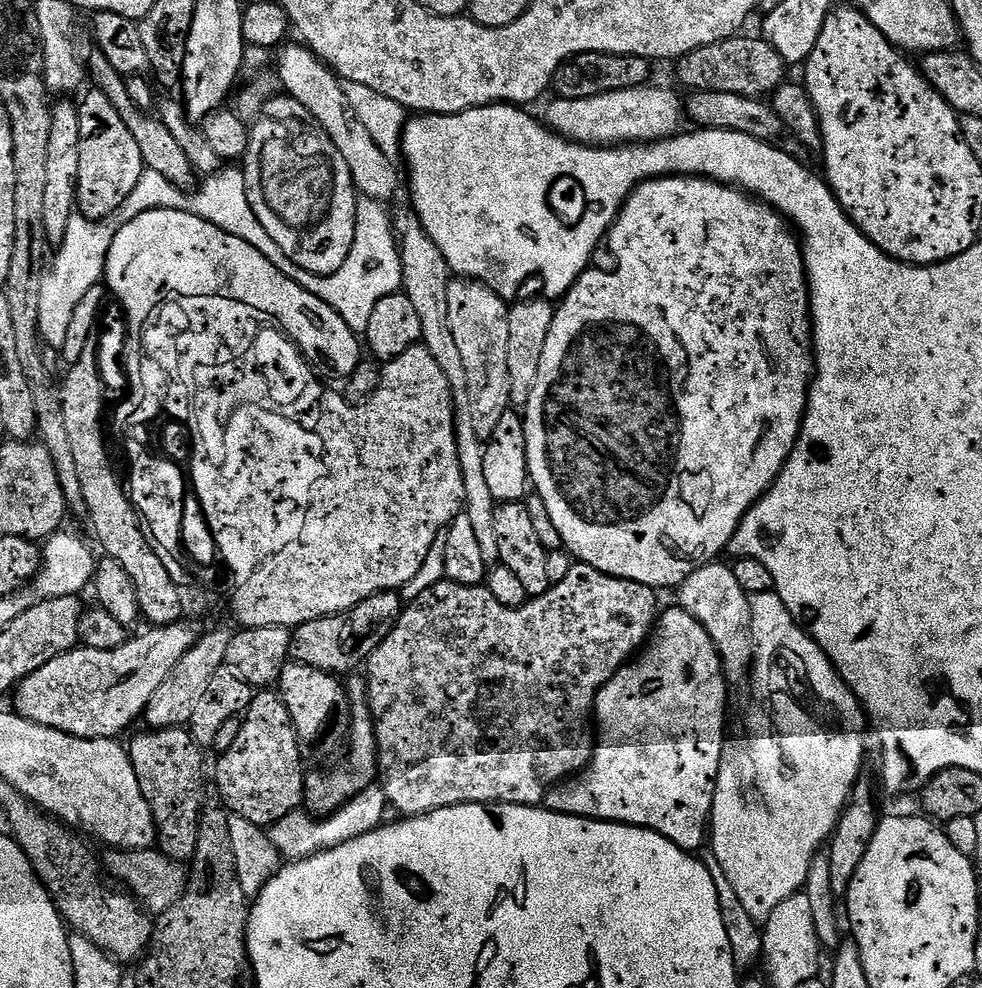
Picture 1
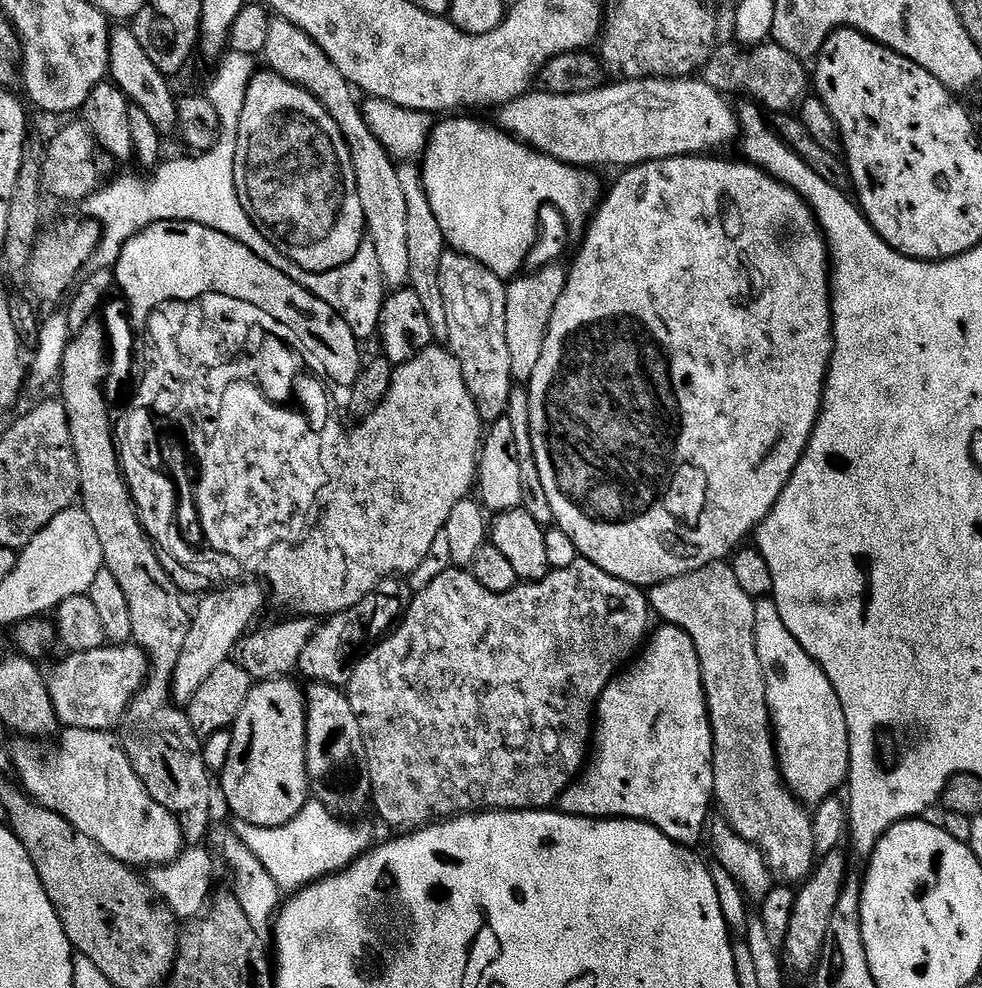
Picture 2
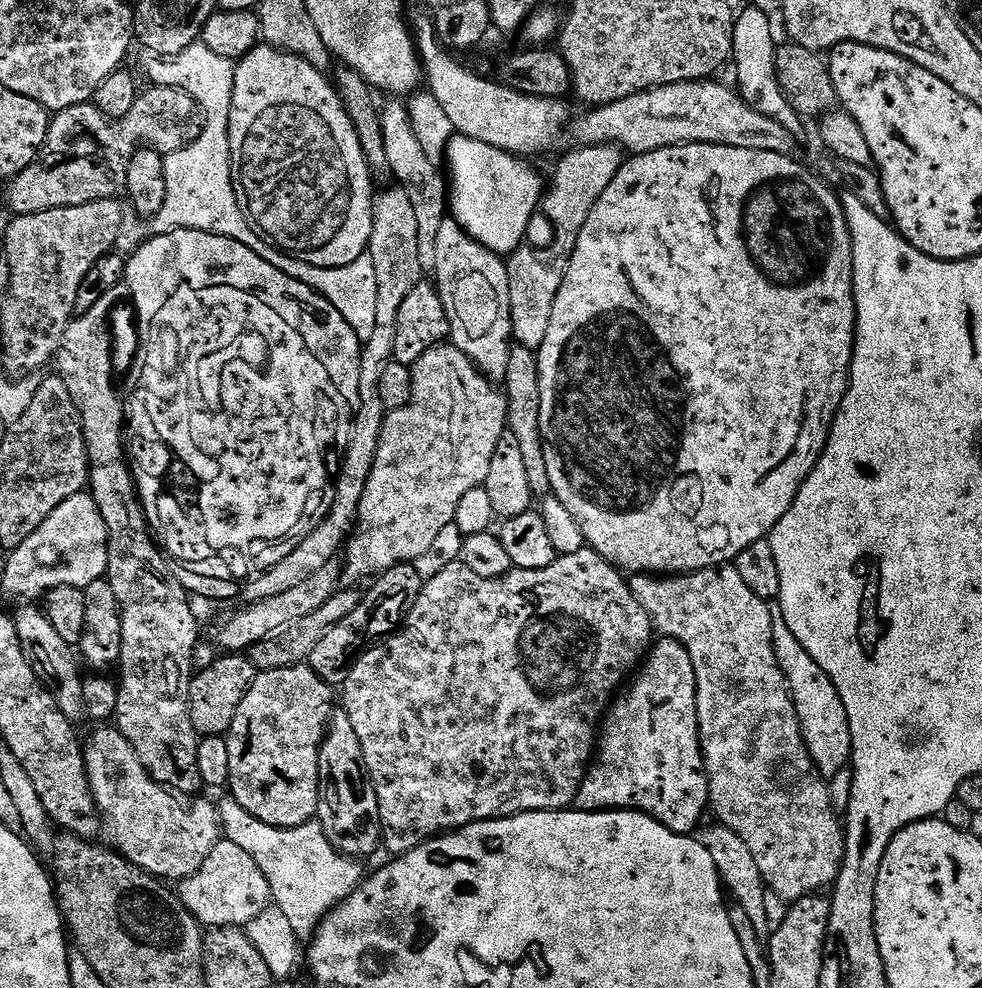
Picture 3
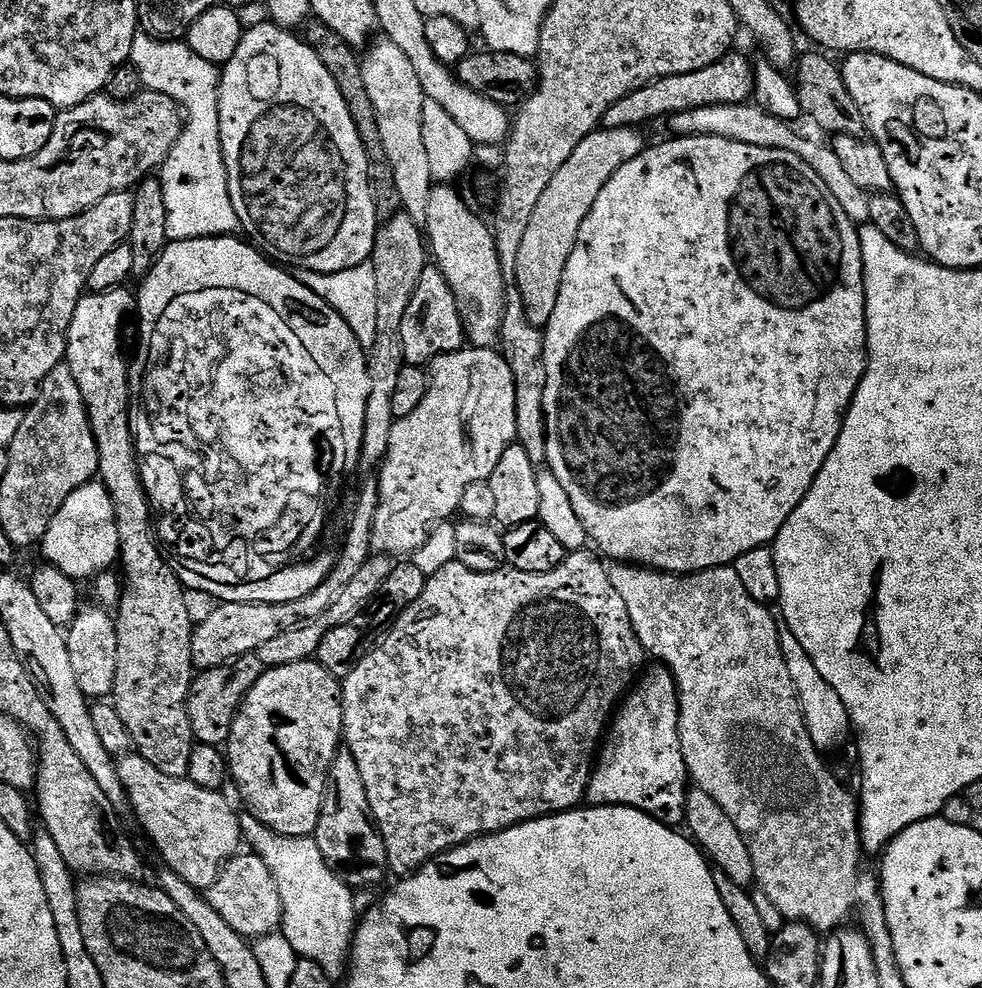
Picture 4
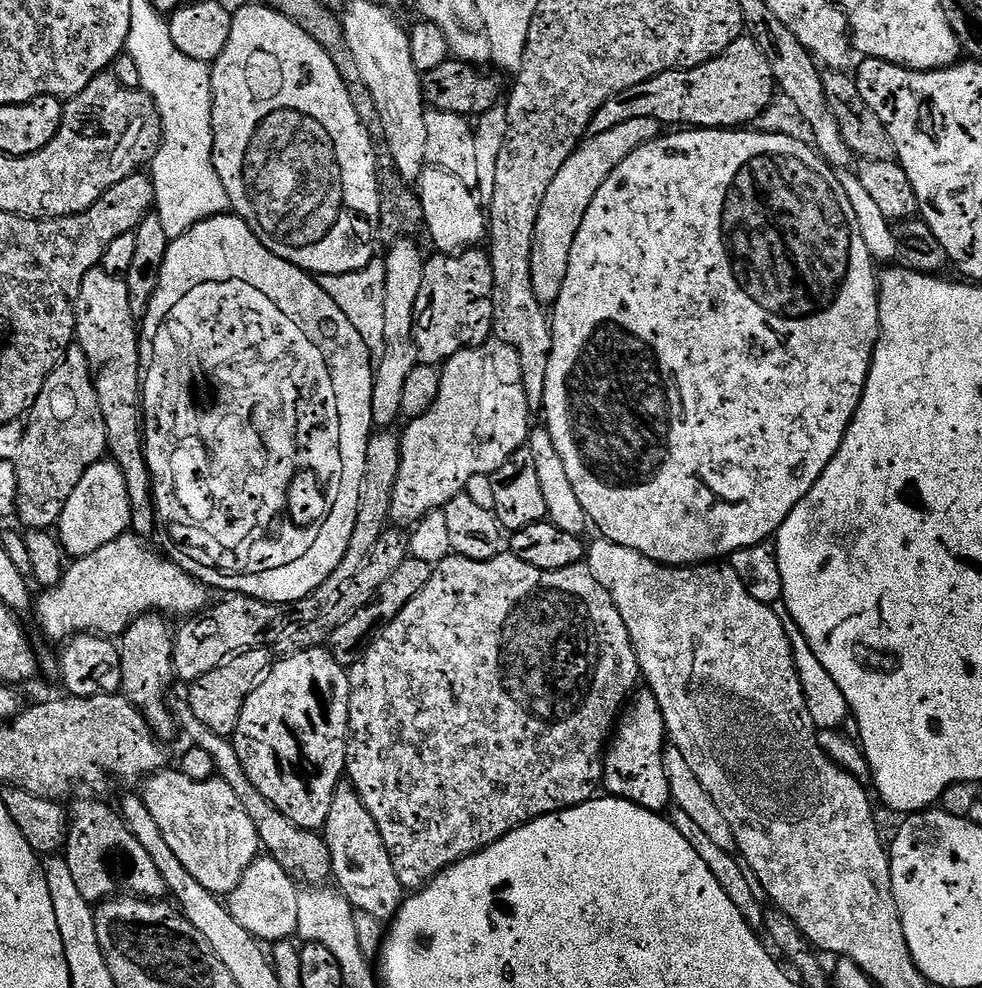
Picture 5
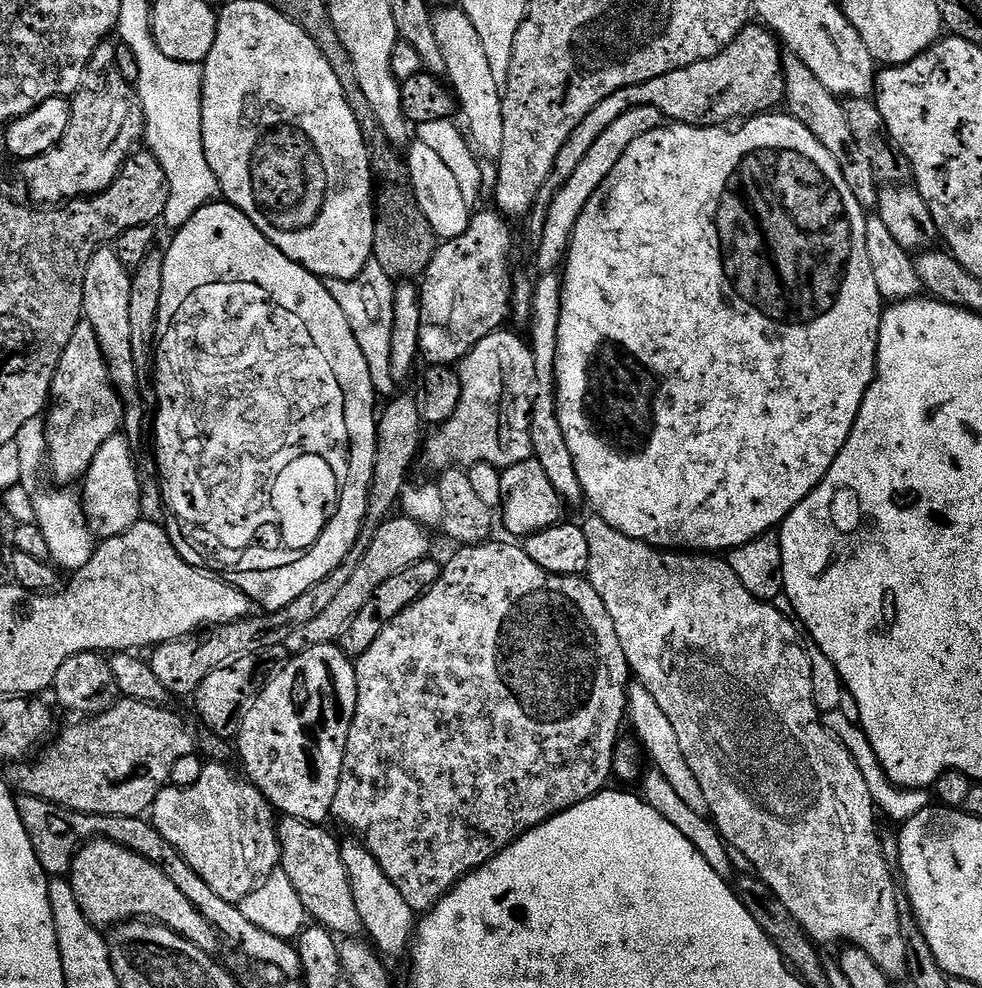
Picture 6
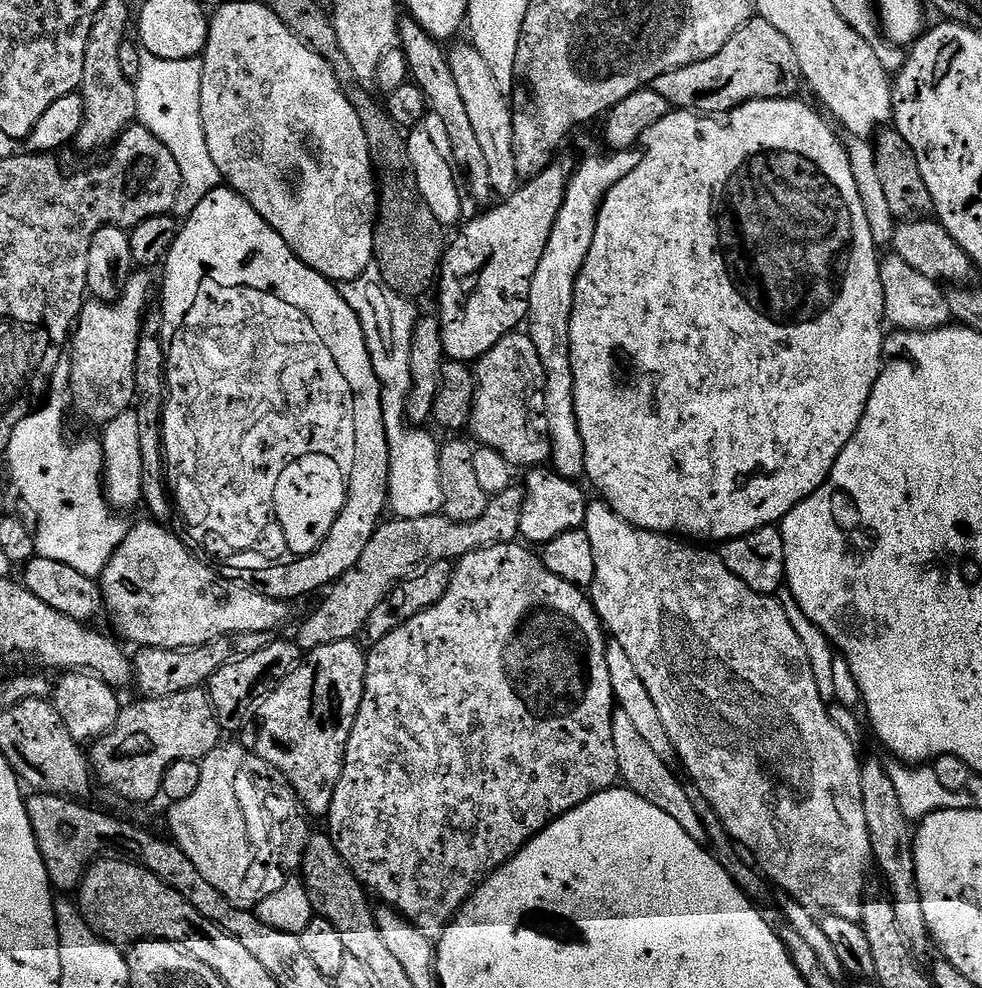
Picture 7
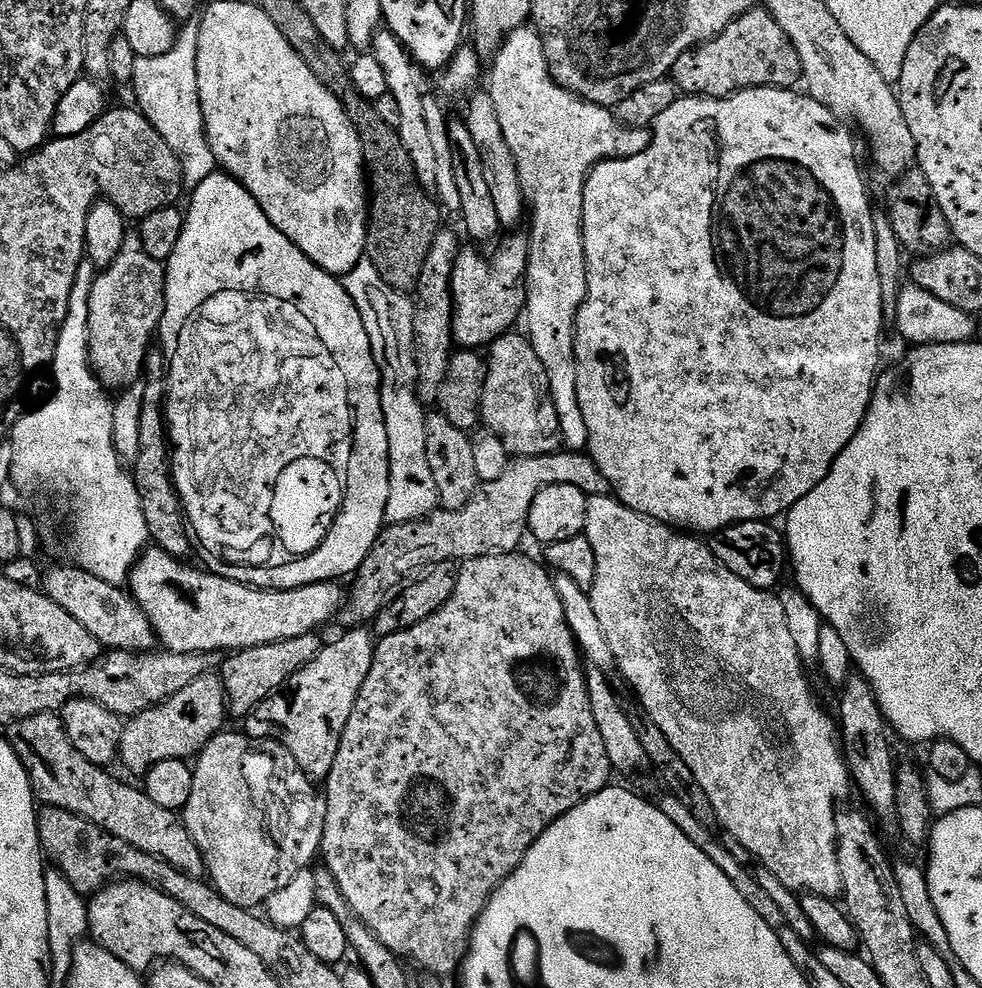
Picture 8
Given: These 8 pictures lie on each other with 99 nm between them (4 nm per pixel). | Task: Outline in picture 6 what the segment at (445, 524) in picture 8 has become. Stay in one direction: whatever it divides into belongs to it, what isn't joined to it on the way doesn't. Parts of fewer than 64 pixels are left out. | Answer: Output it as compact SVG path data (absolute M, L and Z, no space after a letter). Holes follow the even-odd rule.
M403 514L393 515L385 520L367 541L368 549L363 549L354 574L350 574L350 582L346 582L342 590L338 590L330 606L326 606L326 610L322 610L318 618L306 622L306 626L288 634L286 648L289 648L289 653L305 652L314 644L336 644L348 623L356 617L358 610L362 610L362 606L366 606L366 602L370 602L374 590L378 590L382 582L387 582L389 578L394 578L394 574L402 574L402 570L410 570L410 566L429 559L431 552L428 551L432 548L432 540L428 537L428 532L425 525Z

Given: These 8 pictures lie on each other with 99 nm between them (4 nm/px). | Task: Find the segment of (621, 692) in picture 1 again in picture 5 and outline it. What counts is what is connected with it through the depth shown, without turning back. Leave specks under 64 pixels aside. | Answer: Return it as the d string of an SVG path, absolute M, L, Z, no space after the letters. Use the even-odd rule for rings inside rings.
M640 690L627 701L606 748L602 788L613 797L629 800L651 812L663 813L672 800L664 769L666 733L662 710L647 690ZM668 804L668 805L667 805ZM664 807L666 807L664 809Z

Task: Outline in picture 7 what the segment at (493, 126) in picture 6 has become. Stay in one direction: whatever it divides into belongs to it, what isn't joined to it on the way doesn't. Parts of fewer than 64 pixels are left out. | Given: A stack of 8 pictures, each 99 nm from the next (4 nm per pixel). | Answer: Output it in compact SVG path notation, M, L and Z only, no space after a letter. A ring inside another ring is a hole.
M470 42L464 44L453 43L448 52L450 74L454 74L454 82L462 94L462 102L471 124L474 125L474 134L486 157L486 170L490 170L490 186L497 197L507 198L516 191L522 177L518 174L514 162L514 126L512 117L514 108L508 105L509 97L494 82L490 68L482 59L482 54Z

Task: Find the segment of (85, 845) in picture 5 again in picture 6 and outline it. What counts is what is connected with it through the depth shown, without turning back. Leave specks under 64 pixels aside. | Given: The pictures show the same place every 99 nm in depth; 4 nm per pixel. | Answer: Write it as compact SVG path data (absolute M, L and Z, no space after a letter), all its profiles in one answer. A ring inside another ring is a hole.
M89 840L72 860L70 883L82 914L86 914L95 928L108 930L139 918L163 924L182 938L194 942L198 950L209 954L216 954L222 945L215 926L190 906L186 894L182 894L182 890L178 890L178 886L174 886L158 866L154 866L154 862L118 846L113 840Z

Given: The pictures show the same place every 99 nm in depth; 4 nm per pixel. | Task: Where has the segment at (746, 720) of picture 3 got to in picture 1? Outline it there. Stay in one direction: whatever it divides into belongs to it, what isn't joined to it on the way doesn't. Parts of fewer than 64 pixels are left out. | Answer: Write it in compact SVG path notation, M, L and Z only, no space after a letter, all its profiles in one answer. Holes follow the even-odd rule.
M713 562L696 568L694 574L678 585L679 607L686 609L710 634L714 646L720 652L724 677L729 685L736 686L749 679L752 667L752 623L750 622L750 596L740 586L732 568L721 562Z

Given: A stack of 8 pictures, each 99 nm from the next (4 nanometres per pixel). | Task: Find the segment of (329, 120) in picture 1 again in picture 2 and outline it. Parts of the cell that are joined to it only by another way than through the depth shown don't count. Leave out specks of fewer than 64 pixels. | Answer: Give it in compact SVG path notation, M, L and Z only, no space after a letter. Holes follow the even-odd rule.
M274 18L270 22L270 35L262 60L268 63L265 65L271 71L314 94L314 98L318 98L318 102L326 106L326 114L330 114L330 118L338 122L338 130L342 130L342 138L350 150L350 162L354 166L366 236L378 253L382 278L389 289L405 287L410 278L410 250L406 239L406 194L398 183L397 161L384 149L382 142L378 142L378 138L370 134L370 126L366 126L364 110L361 101L356 101L357 93L352 83L344 77L342 70L338 70L338 66L334 66L334 62L330 62L322 46L318 46L318 42L314 42L314 38L306 34L306 30L289 20Z

